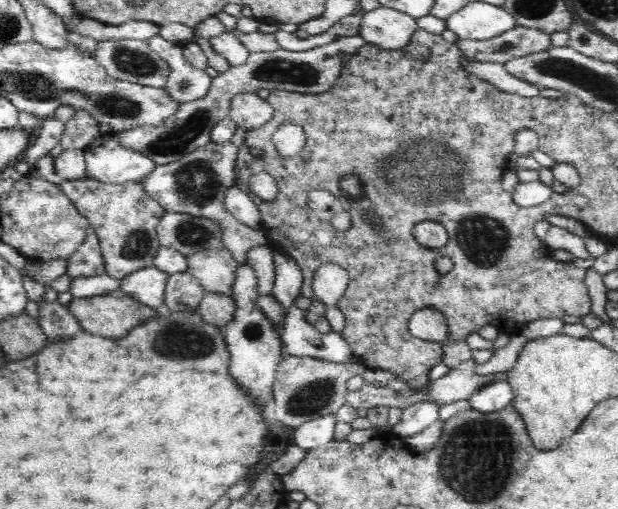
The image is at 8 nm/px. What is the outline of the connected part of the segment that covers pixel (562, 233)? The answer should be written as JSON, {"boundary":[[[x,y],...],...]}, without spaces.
{"boundary":[[[537,220],[533,224],[533,233],[551,251],[561,248],[561,250],[566,250],[577,258],[590,258],[589,253],[585,249],[583,237],[575,235],[565,228],[553,226],[543,220]]]}

